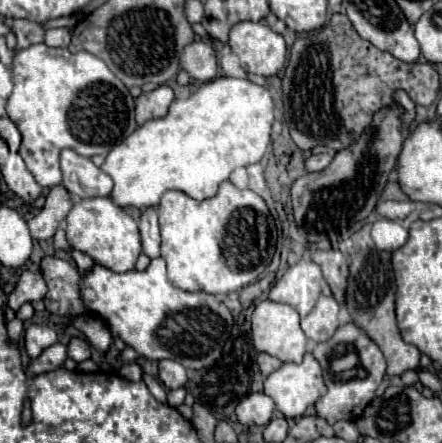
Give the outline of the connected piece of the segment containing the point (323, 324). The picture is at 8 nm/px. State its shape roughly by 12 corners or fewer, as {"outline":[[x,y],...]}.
{"outline":[[320,295],[302,319],[302,331],[316,343],[328,341],[338,329],[340,305]]}

